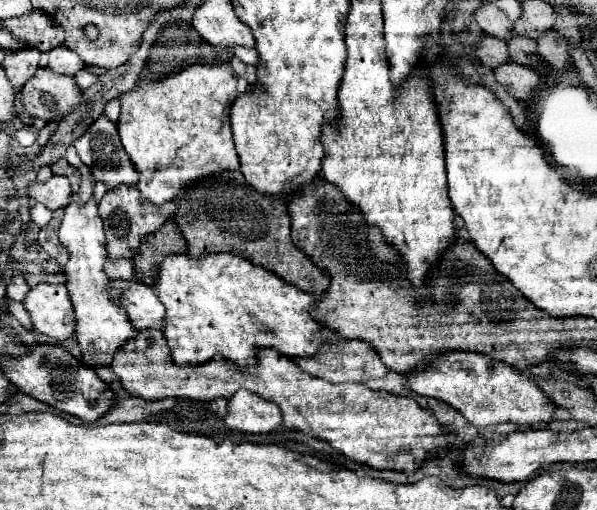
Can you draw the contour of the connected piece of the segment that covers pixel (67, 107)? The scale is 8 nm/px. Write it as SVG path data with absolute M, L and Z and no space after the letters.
M40 68L34 78L26 82L22 90L22 104L32 118L58 122L82 104L82 90L72 76Z

